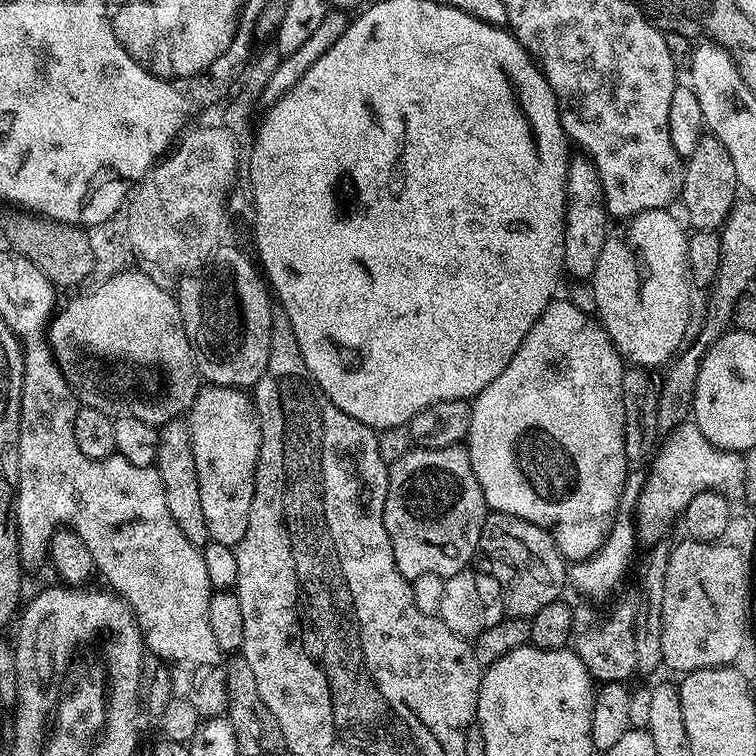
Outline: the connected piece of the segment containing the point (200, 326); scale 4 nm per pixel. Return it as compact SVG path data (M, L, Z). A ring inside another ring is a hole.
M223 246L214 253L203 271L184 276L178 284L186 338L192 347L197 370L209 385L255 389L266 370L266 362L270 362L274 304L257 265L253 261L252 264L238 249Z

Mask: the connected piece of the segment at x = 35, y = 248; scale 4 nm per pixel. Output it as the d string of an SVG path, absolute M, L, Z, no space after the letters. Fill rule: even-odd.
M17 210L8 222L8 233L15 249L28 253L34 266L50 278L57 289L72 288L89 279L94 266L94 253L90 250L90 238L83 227L49 220L47 216Z

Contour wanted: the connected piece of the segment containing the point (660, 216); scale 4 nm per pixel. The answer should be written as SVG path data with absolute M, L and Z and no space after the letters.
M657 210L654 212L640 212L637 216L631 217L627 221L625 228L620 228L609 235L608 240L602 246L602 254L598 254L598 266L590 278L592 289L594 290L594 302L596 303L595 315L601 324L604 325L606 334L612 339L612 345L620 351L621 357L629 365L639 366L649 370L655 369L655 364L667 365L681 351L685 343L684 335L688 332L688 319L692 316L692 295L694 289L688 278L688 237L687 231L680 229L680 224L671 216L671 211Z

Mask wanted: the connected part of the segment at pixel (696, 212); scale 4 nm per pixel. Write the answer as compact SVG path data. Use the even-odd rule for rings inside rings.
M701 136L694 154L684 160L684 181L678 197L684 203L684 212L695 231L716 230L728 219L729 212L738 200L738 185L734 174L734 162L730 162L730 150L722 146L717 136Z

